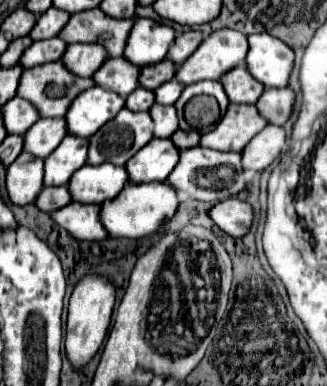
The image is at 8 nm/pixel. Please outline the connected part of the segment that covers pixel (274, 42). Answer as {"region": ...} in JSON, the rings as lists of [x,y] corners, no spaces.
{"region":[[[249,35],[247,71],[265,87],[287,87],[293,67],[293,51],[271,35]]]}

